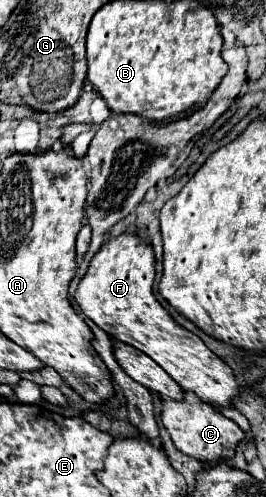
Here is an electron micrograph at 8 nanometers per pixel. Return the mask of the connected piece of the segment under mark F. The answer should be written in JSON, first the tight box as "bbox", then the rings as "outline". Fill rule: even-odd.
{"bbox":[73,230,237,406],"outline":[[[129,230],[121,236],[109,238],[93,256],[91,266],[79,282],[73,298],[105,334],[147,354],[183,390],[195,392],[205,404],[211,406],[233,406],[233,398],[237,398],[237,382],[233,378],[233,370],[229,370],[229,366],[225,366],[225,362],[221,362],[221,358],[217,358],[199,336],[179,326],[169,316],[169,312],[157,302],[153,294],[153,280],[153,248]]]}

